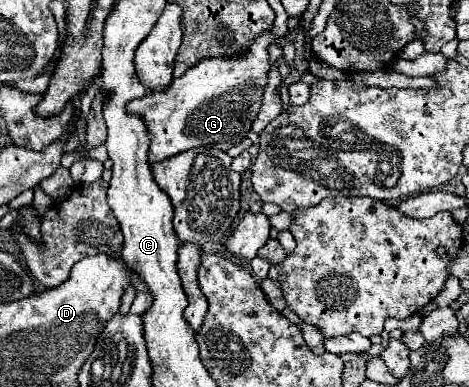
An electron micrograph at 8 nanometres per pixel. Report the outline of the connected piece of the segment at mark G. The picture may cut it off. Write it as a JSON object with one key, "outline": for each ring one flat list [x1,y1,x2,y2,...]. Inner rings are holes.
{"outline":[[299,17,299,25,293,31,287,31,283,37,269,33,261,33,253,45,249,45,249,53,245,57,213,57,199,61,189,67,181,77,177,77,169,89,147,93,143,99,135,99,127,105,131,113,139,113,147,121,149,129,149,163,163,161,181,151,193,147,217,147,227,151,239,145,247,133,251,131,251,123,255,121,267,77,271,71,269,63,269,45,279,45,281,49,289,43,295,43,297,35,303,33,303,23]]}

